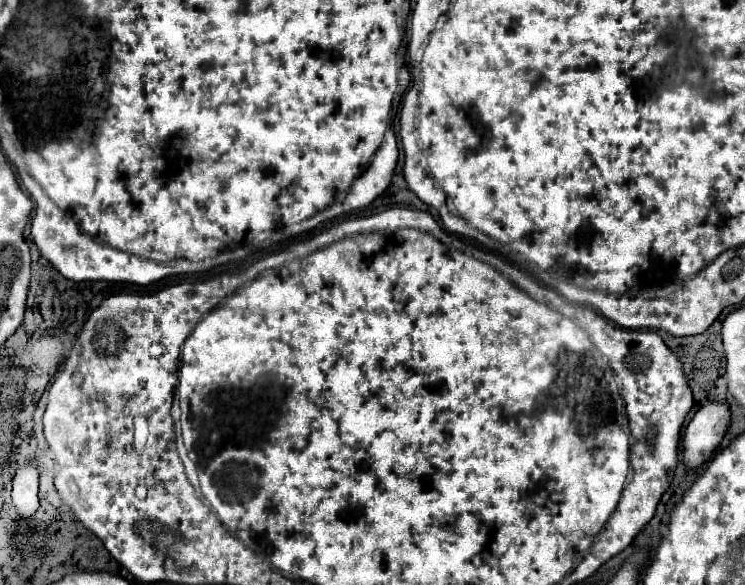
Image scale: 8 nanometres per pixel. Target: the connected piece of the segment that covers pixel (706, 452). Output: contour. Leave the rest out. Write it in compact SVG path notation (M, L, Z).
M709 400L695 412L683 436L683 458L689 468L699 468L711 458L713 450L721 444L729 422L729 404L721 400Z

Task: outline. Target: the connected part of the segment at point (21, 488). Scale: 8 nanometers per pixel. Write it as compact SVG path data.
M35 464L21 466L13 476L13 504L21 516L31 516L37 506L37 486L39 486L39 470Z

